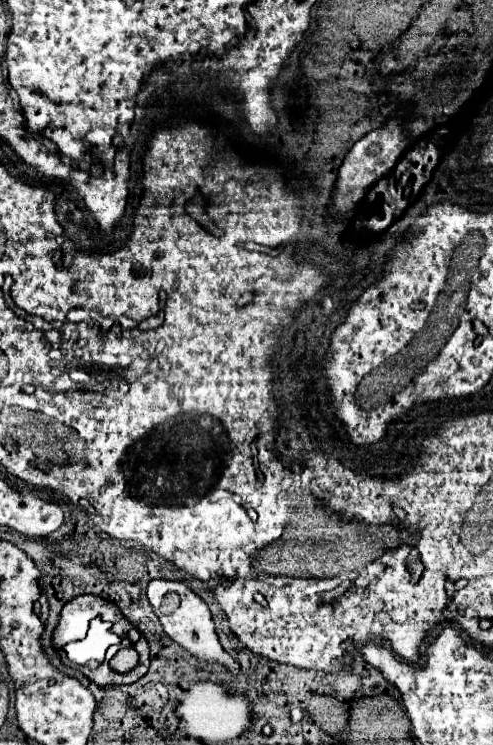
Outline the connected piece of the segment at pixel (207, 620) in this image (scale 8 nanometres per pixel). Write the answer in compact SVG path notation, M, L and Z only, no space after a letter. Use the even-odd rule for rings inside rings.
M153 579L153 581L149 581L147 597L149 597L149 603L153 605L153 609L157 611L159 619L161 619L161 623L163 623L165 633L167 633L175 643L179 643L181 647L185 647L187 651L191 651L191 653L193 653L195 657L199 657L199 659L219 661L219 663L227 665L231 675L237 675L237 673L239 673L239 665L233 661L233 657L231 657L229 653L223 651L223 647L221 647L221 643L219 643L219 639L217 639L215 625L213 625L213 619L211 619L211 613L209 613L207 603L205 603L197 593L193 593L193 589L189 589L189 587L187 587L185 583L181 583L181 581ZM167 591L175 591L175 593L181 597L181 605L179 605L173 613L169 613L169 615L165 615L165 613L159 611L161 601L163 601L163 597L167 595Z

